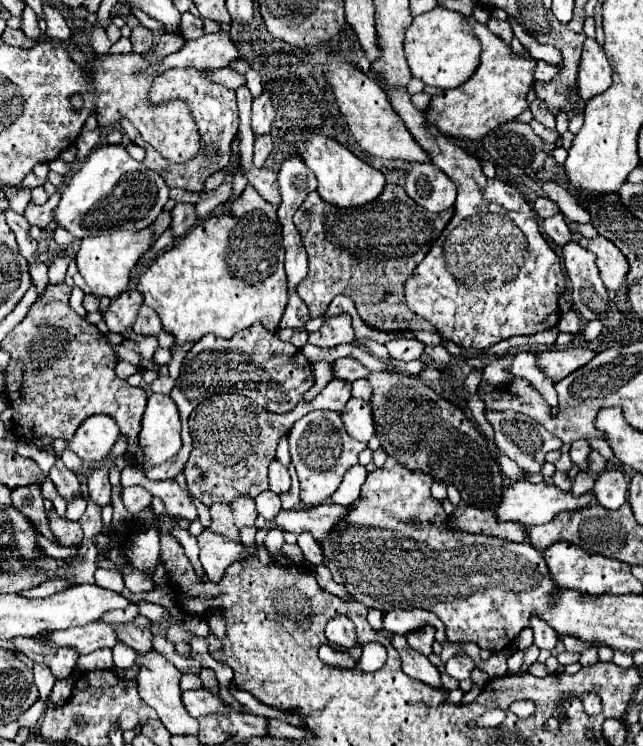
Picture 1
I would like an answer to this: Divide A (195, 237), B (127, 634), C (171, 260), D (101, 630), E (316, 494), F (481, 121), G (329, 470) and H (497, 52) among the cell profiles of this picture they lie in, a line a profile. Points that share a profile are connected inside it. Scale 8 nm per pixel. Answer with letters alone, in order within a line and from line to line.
A C
B
D
E G
F H

